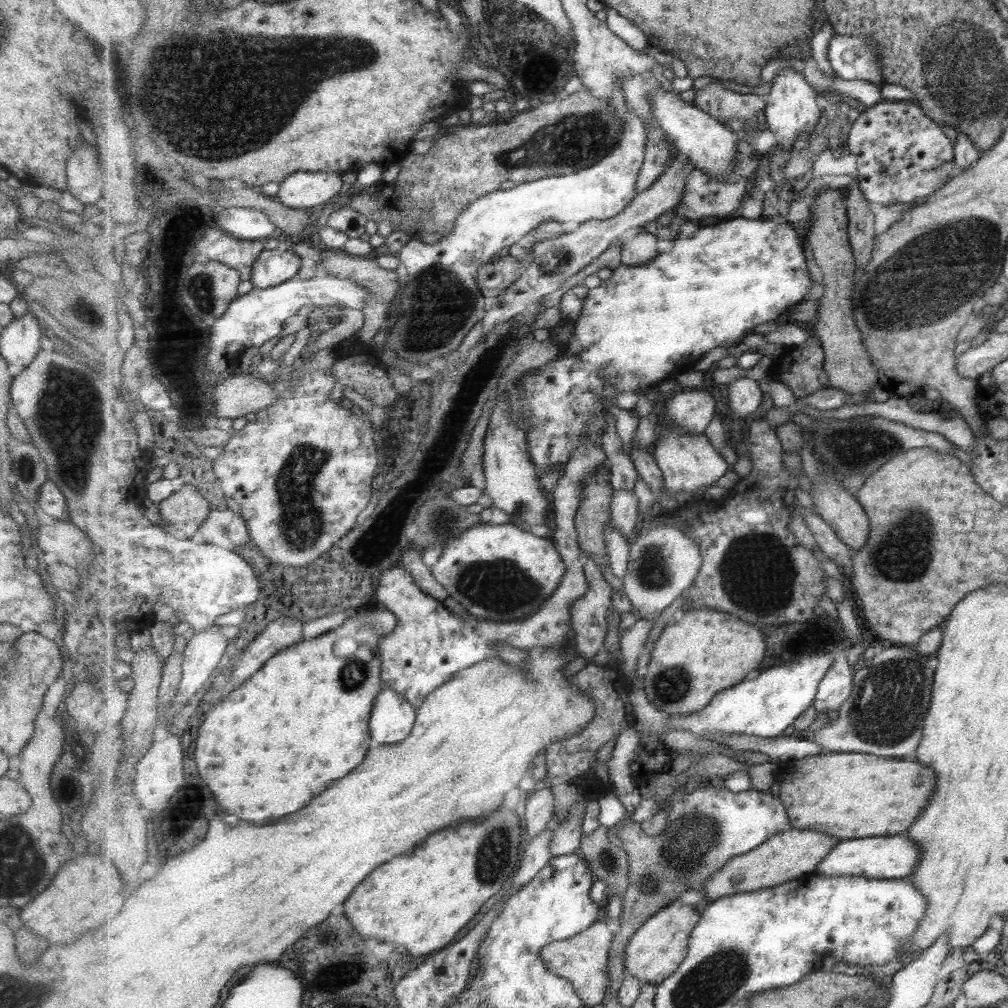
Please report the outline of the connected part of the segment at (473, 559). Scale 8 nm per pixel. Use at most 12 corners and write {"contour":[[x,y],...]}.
{"contour":[[482,522],[435,578],[471,616],[537,614],[568,566],[553,540]]}

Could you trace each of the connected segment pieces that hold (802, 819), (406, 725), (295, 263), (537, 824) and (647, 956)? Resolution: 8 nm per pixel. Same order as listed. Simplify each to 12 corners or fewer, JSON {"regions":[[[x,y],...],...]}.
{"regions":[[[875,754],[782,762],[780,832],[905,834],[931,768]],[[385,686],[370,731],[374,744],[399,744],[413,732],[418,709]],[[283,244],[254,264],[253,288],[297,277],[301,259]],[[549,787],[532,791],[525,803],[526,842],[547,828],[556,810]],[[695,905],[657,911],[627,947],[628,974],[659,986],[687,958]]]}

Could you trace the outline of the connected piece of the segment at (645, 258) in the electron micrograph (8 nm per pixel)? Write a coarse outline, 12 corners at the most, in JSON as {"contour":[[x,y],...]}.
{"contour":[[636,231],[619,241],[622,265],[655,261],[657,237]]}

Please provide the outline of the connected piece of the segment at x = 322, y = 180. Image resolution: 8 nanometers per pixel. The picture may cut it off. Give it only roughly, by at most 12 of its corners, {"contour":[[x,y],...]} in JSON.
{"contour":[[339,173],[291,174],[277,195],[290,208],[325,204],[346,189]]}

